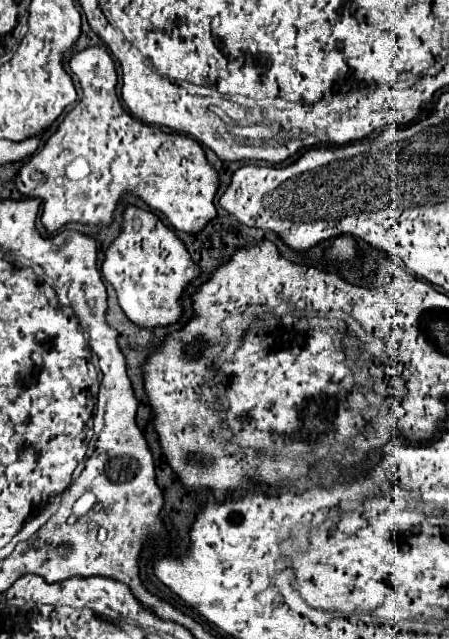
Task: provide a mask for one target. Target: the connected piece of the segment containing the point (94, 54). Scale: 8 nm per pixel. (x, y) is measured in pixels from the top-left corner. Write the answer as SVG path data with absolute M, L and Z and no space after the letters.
M89 47L85 51L75 53L69 59L71 71L79 79L83 89L83 99L65 115L59 123L57 131L45 141L43 149L35 153L17 175L17 189L23 195L39 197L43 201L41 223L49 233L57 231L61 225L69 221L81 221L91 225L109 225L111 215L115 211L117 201L125 191L141 197L151 207L161 207L159 211L165 213L167 221L177 231L195 233L201 231L203 225L217 215L213 197L217 191L217 173L207 163L201 145L181 133L163 133L155 125L147 125L133 115L129 115L117 97L117 71L111 55L103 47Z

